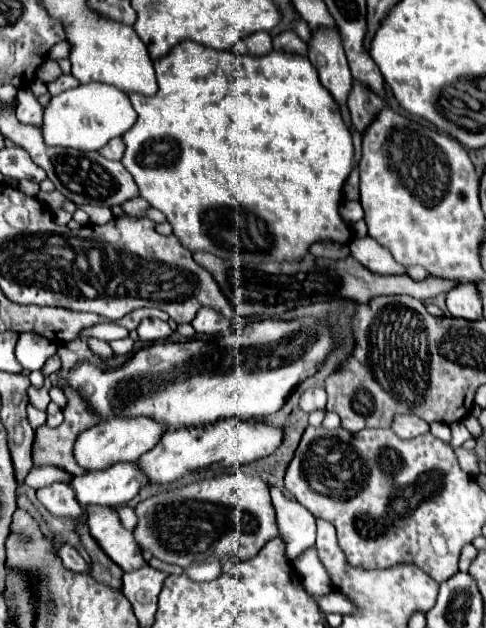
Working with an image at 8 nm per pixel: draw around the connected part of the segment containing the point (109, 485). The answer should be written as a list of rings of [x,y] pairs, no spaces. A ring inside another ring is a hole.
[[[114,464],[104,472],[88,472],[72,480],[76,500],[86,506],[118,506],[130,502],[144,486],[138,464]]]

